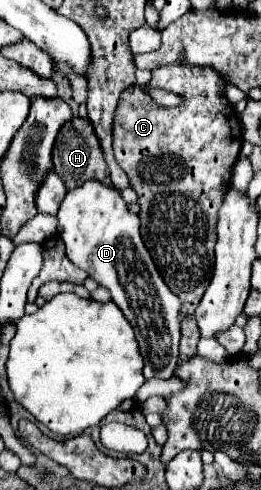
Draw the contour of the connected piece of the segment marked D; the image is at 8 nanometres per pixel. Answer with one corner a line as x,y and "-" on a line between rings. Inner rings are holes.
88,179
80,187
70,189
60,203
58,233
66,243
70,261
74,261
80,269
86,269
98,285
110,291
112,301
122,309
124,317
134,327
136,341
144,357
144,377
172,377
178,365
180,301
162,281
140,237
140,219
130,213
122,193
116,187
96,179

